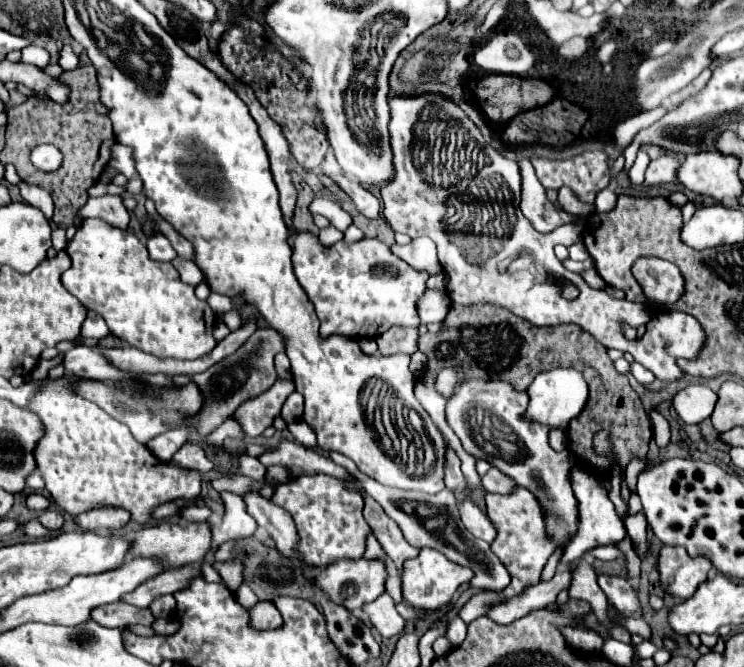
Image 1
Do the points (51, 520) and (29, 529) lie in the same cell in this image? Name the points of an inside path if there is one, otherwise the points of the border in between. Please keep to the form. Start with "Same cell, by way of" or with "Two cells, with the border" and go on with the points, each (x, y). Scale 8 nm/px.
Two cells, with the border (37, 519), (44, 526), (44, 529), (50, 530), (51, 533)

